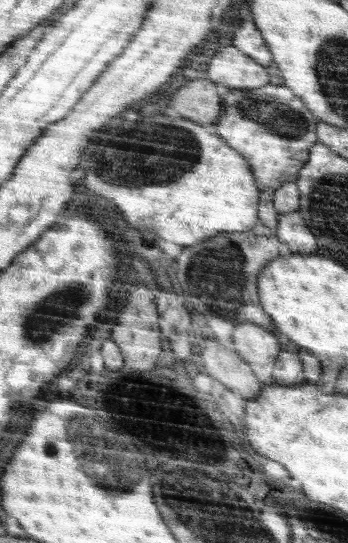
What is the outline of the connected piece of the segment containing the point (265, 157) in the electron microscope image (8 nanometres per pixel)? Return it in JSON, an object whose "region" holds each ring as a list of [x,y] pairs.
{"region":[[[266,84],[261,88],[228,89],[220,98],[223,112],[213,128],[235,150],[243,152],[261,187],[259,220],[277,234],[279,216],[273,211],[273,196],[286,182],[297,180],[307,165],[311,148],[318,144],[317,128],[320,122],[313,112],[288,87]]]}

